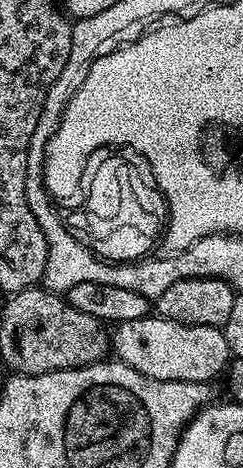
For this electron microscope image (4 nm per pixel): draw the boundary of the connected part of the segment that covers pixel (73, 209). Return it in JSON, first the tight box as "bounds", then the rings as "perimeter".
{"bounds":[56,141,172,263],"perimeter":[[[103,141],[87,156],[87,165],[81,195],[75,201],[56,204],[57,213],[68,227],[69,234],[74,235],[97,258],[111,263],[160,258],[161,250],[167,243],[167,233],[172,227],[171,201],[167,199],[152,162],[132,144],[116,143],[113,149],[113,141]]]}

